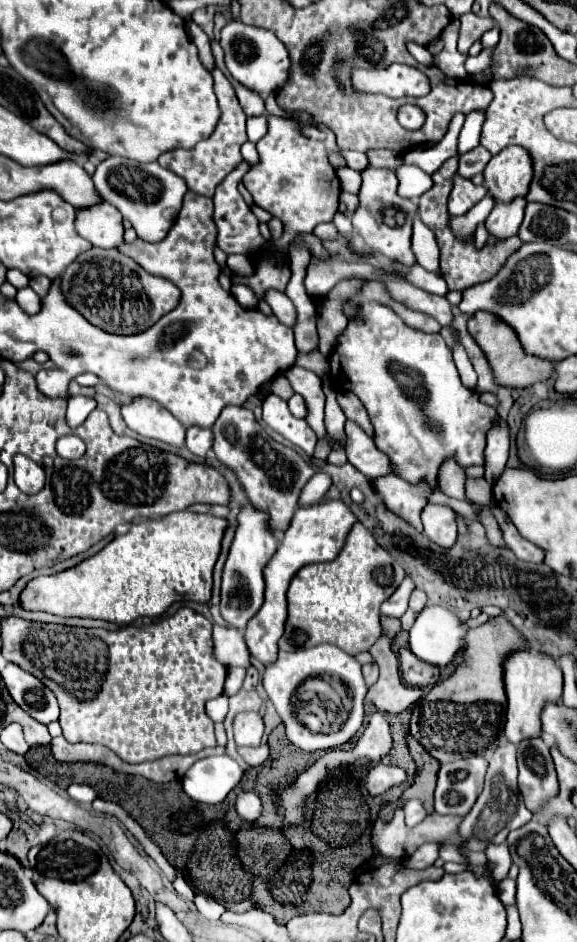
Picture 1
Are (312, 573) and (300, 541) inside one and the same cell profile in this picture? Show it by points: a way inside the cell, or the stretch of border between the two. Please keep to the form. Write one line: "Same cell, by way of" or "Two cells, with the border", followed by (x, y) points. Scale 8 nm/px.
Two cells, with the border (278, 645), (279, 640), (283, 637), (288, 618), (288, 600), (286, 595), (293, 576), (307, 564), (333, 561), (341, 553), (349, 532), (358, 521)

